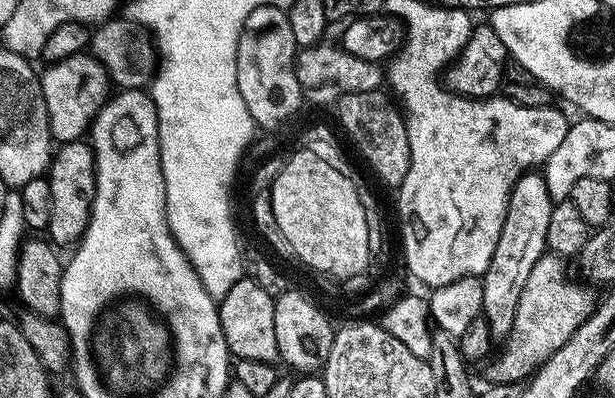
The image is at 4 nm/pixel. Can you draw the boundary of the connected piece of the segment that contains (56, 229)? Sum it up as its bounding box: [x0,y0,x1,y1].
[47,141,95,247]

